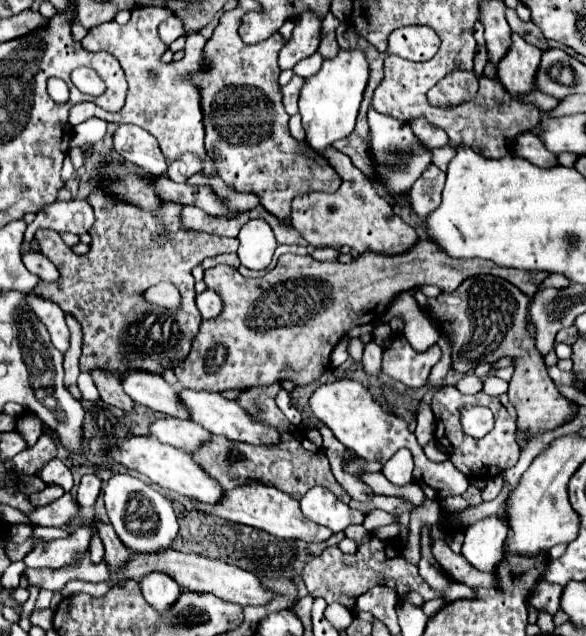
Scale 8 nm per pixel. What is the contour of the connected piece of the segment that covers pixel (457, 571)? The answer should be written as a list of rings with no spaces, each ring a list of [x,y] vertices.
[[[439,538],[439,540],[435,540],[433,544],[431,544],[431,552],[433,552],[433,556],[435,556],[435,560],[439,562],[439,566],[445,570],[445,572],[449,572],[449,576],[453,576],[453,580],[457,580],[457,582],[463,582],[463,584],[467,584],[467,586],[471,586],[471,588],[479,588],[479,586],[483,586],[483,588],[491,588],[493,586],[493,576],[495,574],[485,574],[485,572],[479,572],[477,568],[473,568],[461,554],[455,554],[449,546],[447,546],[447,542],[445,542],[445,538]]]

